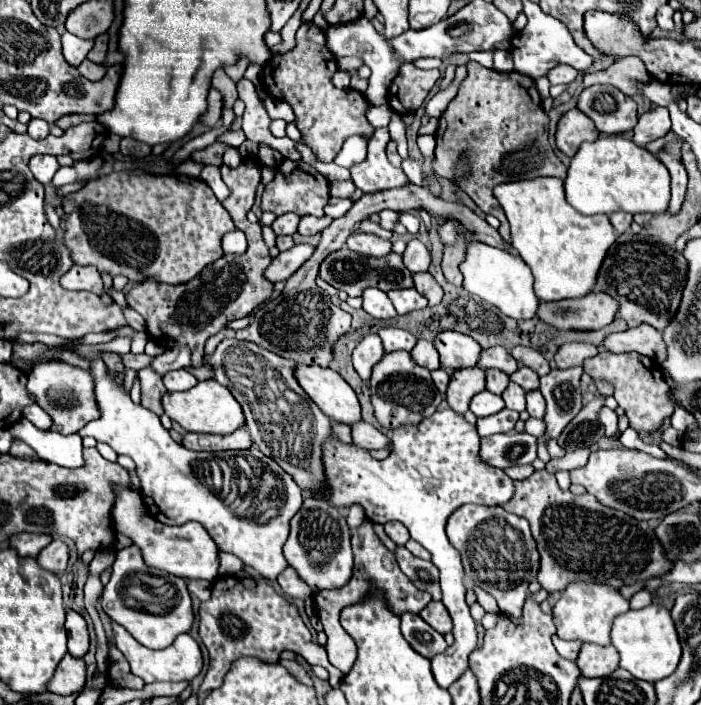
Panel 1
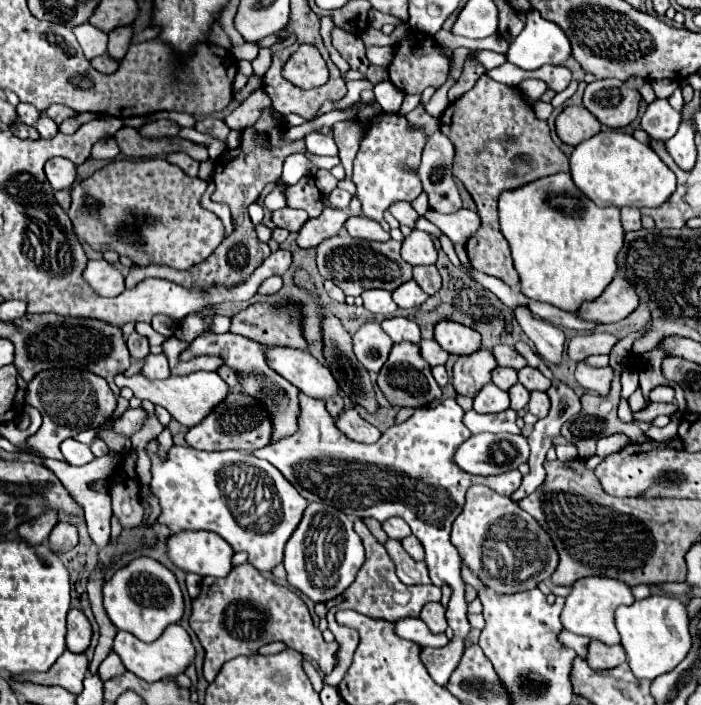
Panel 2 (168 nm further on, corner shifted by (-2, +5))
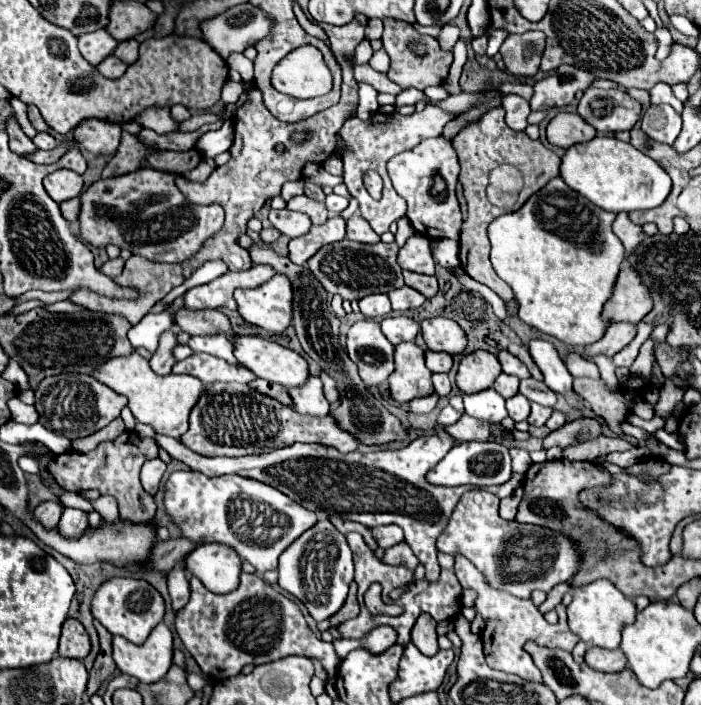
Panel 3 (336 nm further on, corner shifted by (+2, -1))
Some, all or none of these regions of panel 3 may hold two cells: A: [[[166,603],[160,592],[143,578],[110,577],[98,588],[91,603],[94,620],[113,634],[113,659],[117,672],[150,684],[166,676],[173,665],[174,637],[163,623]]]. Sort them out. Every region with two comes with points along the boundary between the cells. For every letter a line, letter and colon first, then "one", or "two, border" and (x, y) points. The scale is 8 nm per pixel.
A: two, border (162, 623), (139, 645), (120, 635), (113, 636)

